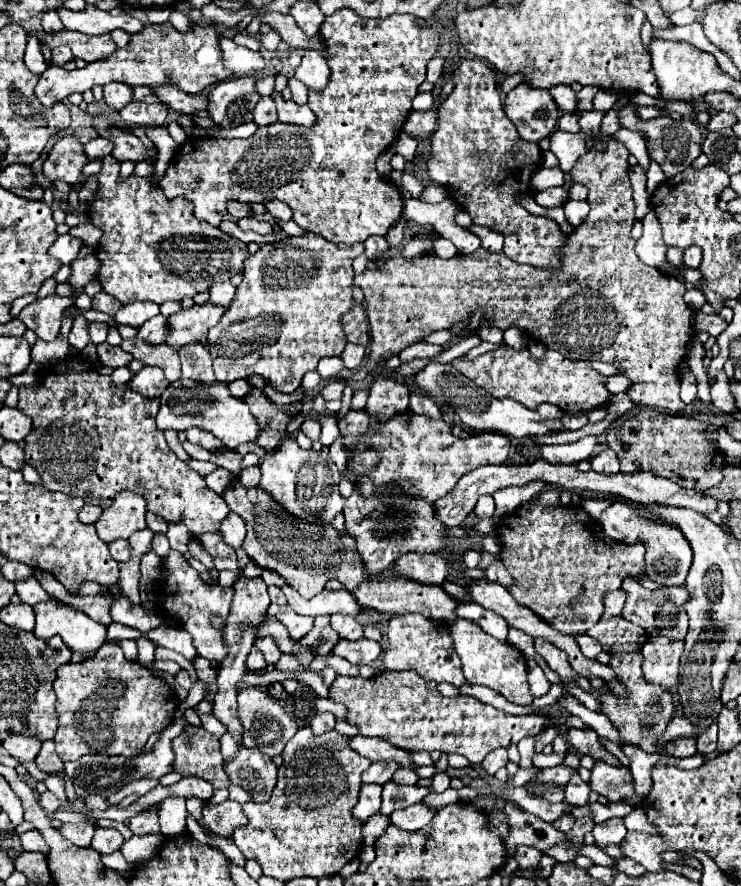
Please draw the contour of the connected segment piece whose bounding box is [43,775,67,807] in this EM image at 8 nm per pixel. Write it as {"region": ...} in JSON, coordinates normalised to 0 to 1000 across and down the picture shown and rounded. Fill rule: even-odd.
{"region":[[[66,875],[58,884],[63,886],[63,891],[66,891],[69,895],[74,895],[74,897],[82,902],[82,909],[88,911],[88,909],[90,909],[90,897],[88,897],[88,891],[85,891],[85,879]]]}

